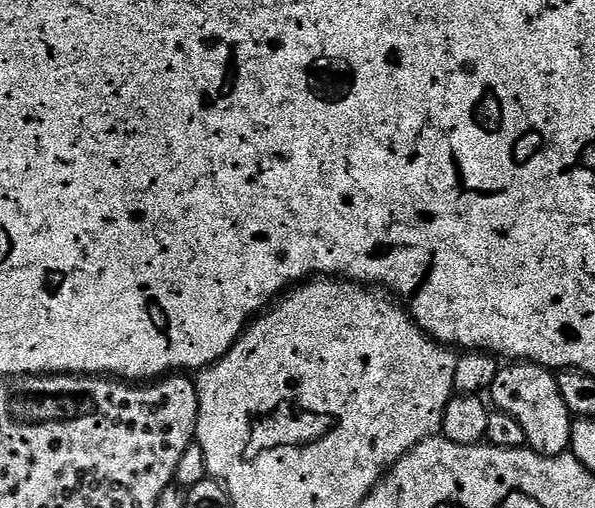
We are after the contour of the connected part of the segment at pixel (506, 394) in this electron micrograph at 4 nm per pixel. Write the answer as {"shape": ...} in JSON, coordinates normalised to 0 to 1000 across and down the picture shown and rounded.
{"shape":[[[855,713],[837,722],[832,752],[818,774],[827,801],[845,815],[859,815],[879,839],[887,880],[914,898],[946,898],[956,890],[965,821],[939,768],[934,738],[911,717]]]}

